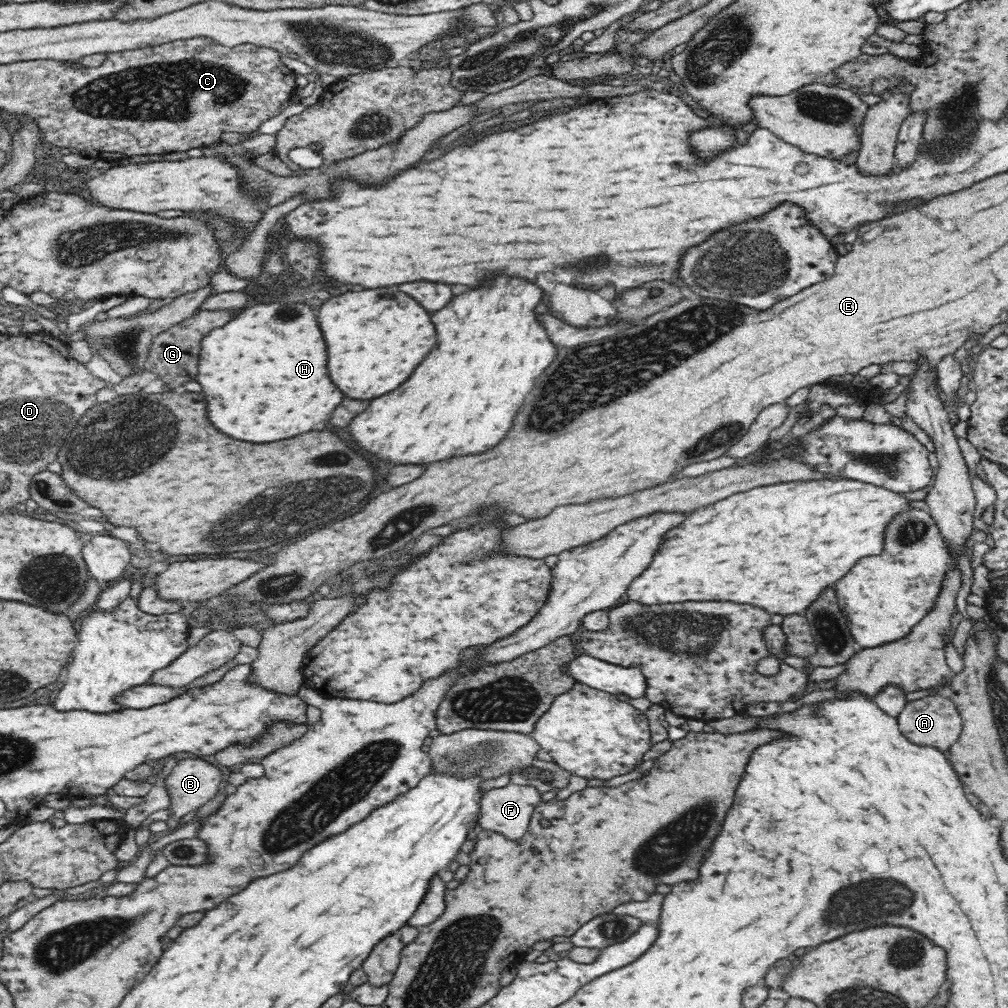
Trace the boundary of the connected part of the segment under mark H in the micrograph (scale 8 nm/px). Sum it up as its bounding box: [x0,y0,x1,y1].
[198,300,344,444]

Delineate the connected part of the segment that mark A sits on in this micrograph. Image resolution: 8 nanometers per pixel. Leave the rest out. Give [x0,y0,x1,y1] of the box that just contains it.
[897,694,963,749]

